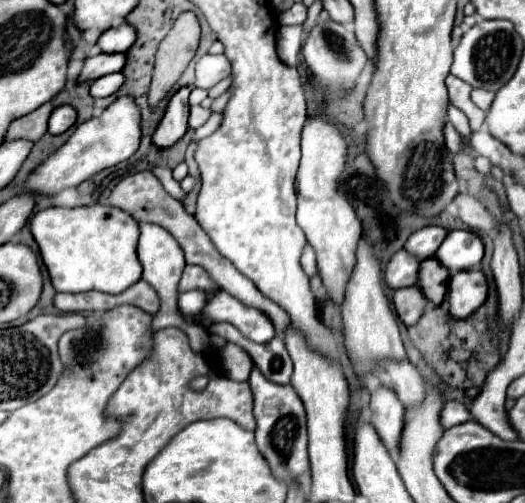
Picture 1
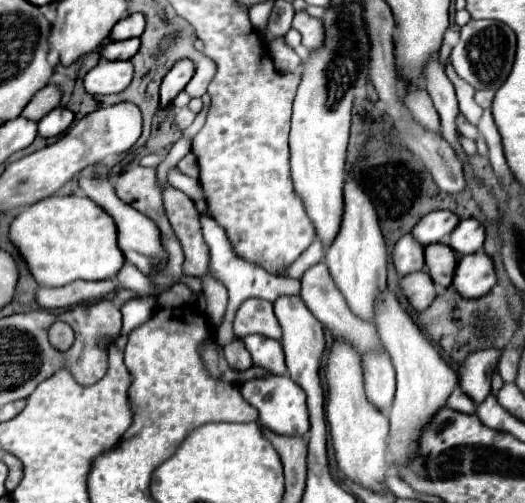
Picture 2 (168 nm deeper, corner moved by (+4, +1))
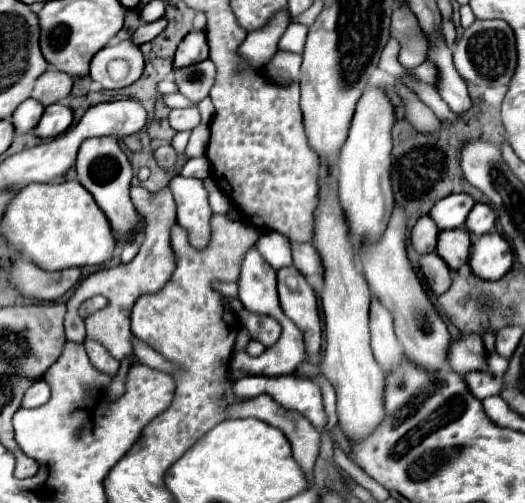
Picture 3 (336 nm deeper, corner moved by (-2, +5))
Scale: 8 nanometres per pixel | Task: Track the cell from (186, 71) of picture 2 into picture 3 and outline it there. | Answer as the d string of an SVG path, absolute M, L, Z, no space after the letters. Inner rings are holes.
M191 30L183 42L177 48L175 54L175 64L173 66L187 66L191 62L201 62L209 56L209 46L207 46L207 34L205 30Z

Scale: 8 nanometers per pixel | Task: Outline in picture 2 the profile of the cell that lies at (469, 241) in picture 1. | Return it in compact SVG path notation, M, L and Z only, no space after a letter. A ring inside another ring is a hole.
M469 218L457 224L457 228L449 236L447 246L459 256L467 256L467 254L479 252L483 248L483 240L485 240L485 230L481 222Z

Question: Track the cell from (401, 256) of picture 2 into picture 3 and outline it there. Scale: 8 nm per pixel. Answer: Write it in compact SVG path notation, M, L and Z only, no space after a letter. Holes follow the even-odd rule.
M423 216L411 230L411 244L419 254L429 254L435 252L437 248L437 236L439 236L437 224L431 220L431 216Z

